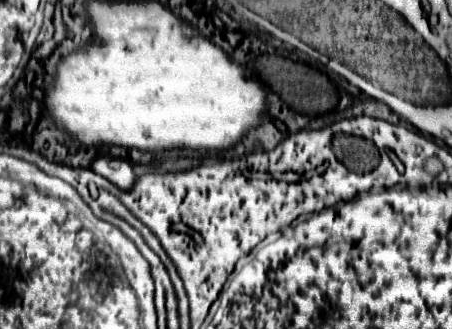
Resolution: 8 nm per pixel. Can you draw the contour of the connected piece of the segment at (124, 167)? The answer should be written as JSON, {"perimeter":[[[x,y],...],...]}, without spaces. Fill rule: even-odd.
{"perimeter":[[[97,157],[93,161],[93,171],[105,179],[109,179],[113,185],[117,185],[123,191],[129,191],[135,185],[135,173],[131,165],[123,159],[113,157]]]}

